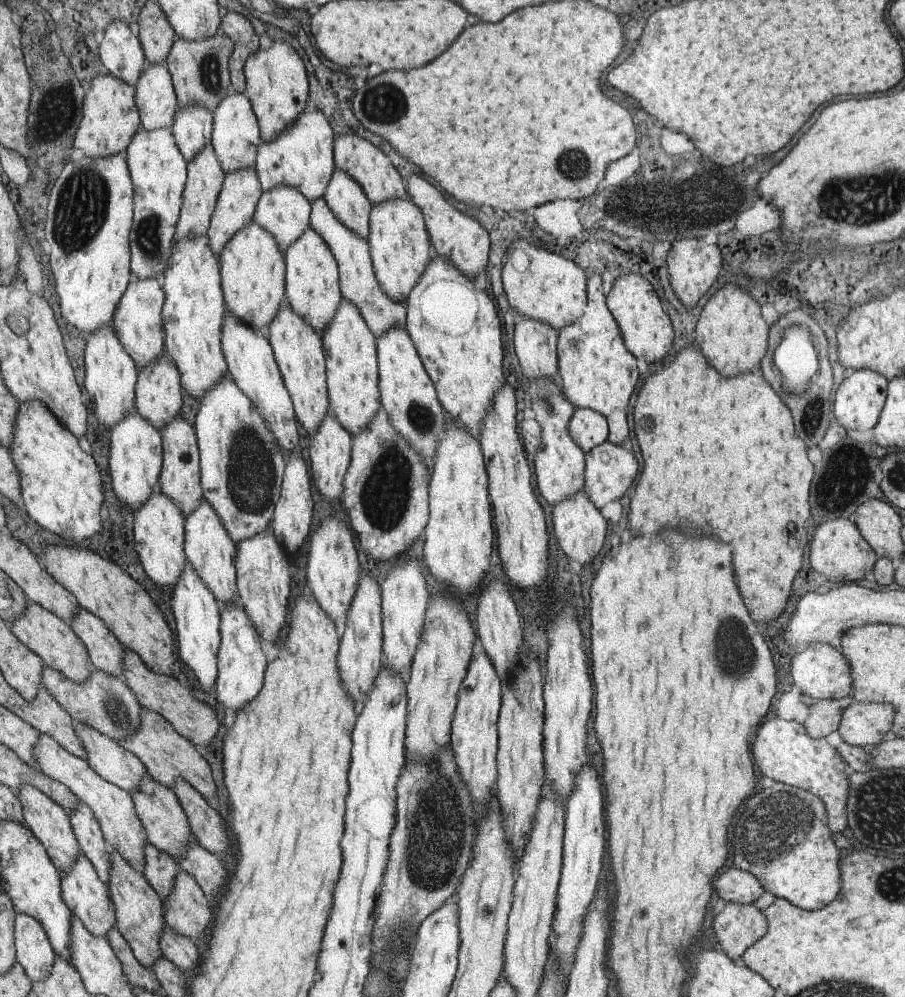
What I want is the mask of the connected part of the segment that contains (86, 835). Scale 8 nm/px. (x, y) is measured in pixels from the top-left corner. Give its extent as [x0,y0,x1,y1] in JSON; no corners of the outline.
[70,801,111,882]

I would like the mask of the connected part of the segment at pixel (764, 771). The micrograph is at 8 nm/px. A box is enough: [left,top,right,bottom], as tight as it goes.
[750,717,847,834]

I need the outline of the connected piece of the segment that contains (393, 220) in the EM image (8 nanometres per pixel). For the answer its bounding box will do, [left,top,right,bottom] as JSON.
[366,197,431,303]

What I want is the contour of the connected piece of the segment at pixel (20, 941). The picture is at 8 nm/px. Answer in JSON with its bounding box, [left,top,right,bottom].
[13,913,56,981]

